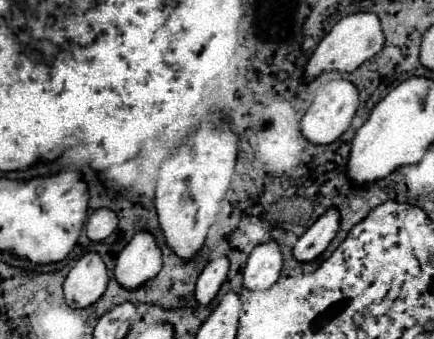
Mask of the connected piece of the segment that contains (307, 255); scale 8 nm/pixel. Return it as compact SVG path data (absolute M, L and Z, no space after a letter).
M331 208L297 240L297 244L293 248L295 260L299 260L299 262L315 260L335 238L337 228L339 228L339 212L335 208Z

